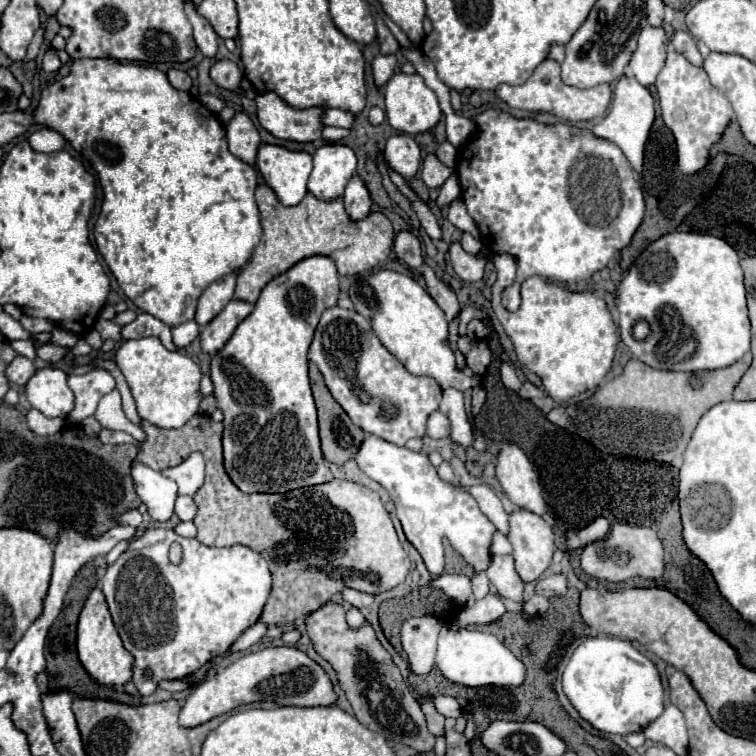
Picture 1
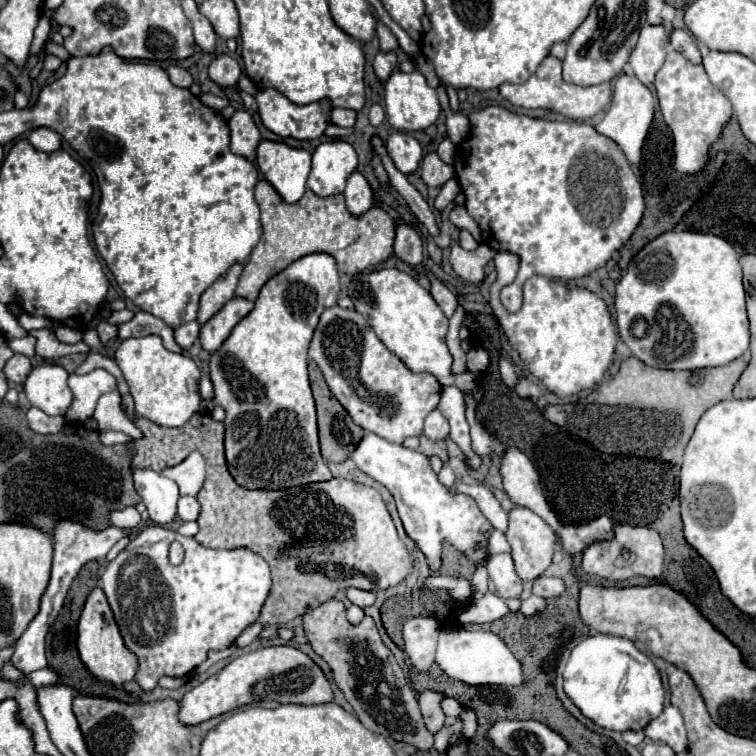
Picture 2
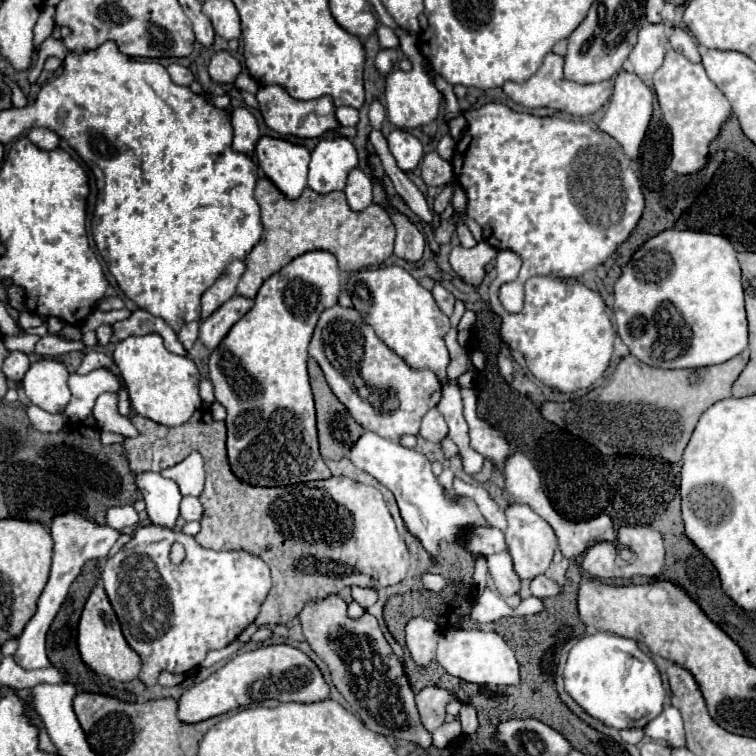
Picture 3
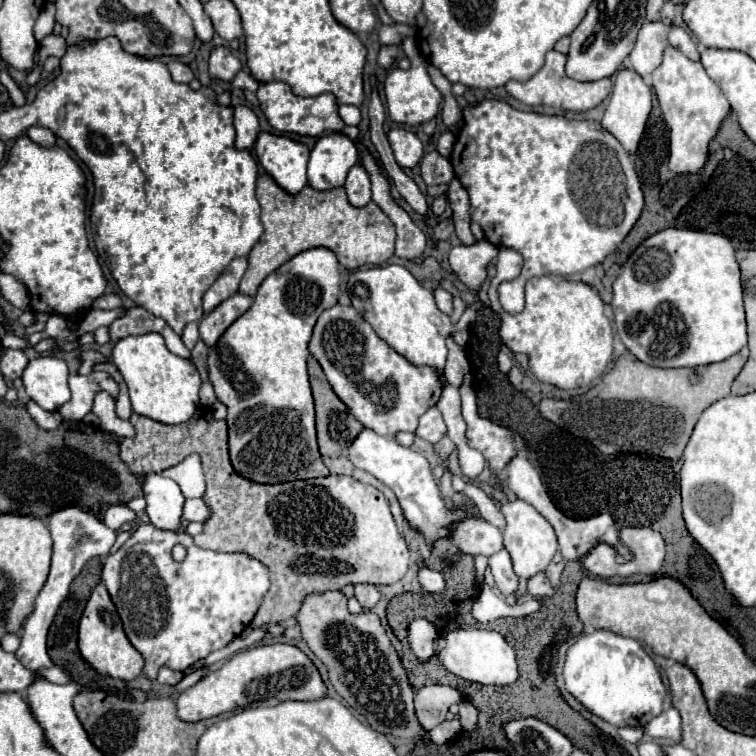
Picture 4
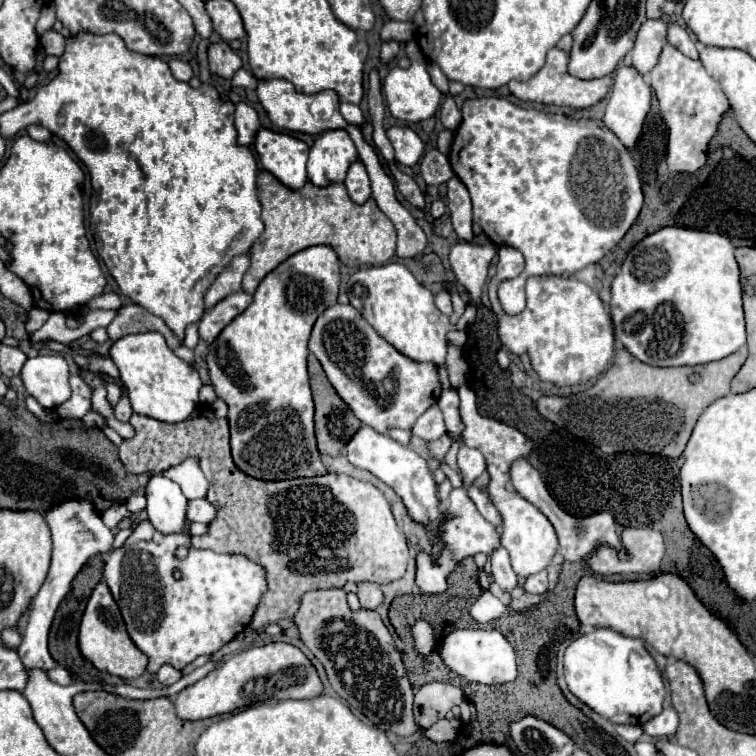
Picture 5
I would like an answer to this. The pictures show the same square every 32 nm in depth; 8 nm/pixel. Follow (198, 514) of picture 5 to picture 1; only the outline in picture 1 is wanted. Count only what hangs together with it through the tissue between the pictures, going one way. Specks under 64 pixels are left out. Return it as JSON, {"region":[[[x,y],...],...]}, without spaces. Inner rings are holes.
{"region":[[[178,496],[176,498],[176,506],[174,506],[174,514],[186,522],[186,520],[194,520],[194,514],[196,514],[196,504],[190,496]]]}

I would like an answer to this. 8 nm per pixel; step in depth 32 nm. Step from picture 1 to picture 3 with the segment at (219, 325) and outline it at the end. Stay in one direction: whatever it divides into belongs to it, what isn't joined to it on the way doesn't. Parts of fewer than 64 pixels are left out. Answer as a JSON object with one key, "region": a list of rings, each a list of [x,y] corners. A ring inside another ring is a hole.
{"region":[[[232,296],[228,302],[224,302],[208,320],[200,324],[200,340],[202,344],[212,350],[216,348],[224,336],[230,332],[230,328],[252,308],[254,300],[244,296]]]}

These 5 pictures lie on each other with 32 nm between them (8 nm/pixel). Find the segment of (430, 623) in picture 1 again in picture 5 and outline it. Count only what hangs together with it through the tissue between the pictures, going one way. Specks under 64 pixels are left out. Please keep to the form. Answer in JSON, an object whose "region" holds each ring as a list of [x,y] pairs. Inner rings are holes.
{"region":[[[416,620],[414,622],[412,638],[414,638],[414,648],[420,656],[428,656],[430,652],[436,650],[436,634],[426,620]]]}

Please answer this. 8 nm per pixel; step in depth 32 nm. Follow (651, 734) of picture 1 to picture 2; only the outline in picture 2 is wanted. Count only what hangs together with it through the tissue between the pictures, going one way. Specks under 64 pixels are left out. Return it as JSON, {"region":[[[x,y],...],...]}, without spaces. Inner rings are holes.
{"region":[[[674,706],[664,708],[664,712],[644,728],[644,734],[648,738],[652,738],[654,742],[668,744],[674,752],[684,752],[686,750],[684,720],[682,720],[680,710],[674,708]]]}

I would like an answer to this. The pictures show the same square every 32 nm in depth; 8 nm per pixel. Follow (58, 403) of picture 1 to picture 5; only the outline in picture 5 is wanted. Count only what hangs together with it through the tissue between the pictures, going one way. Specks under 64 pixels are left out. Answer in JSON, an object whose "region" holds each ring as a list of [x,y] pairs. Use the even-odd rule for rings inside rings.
{"region":[[[40,354],[28,358],[22,368],[26,392],[38,400],[42,408],[58,408],[70,398],[68,362],[58,354]]]}

